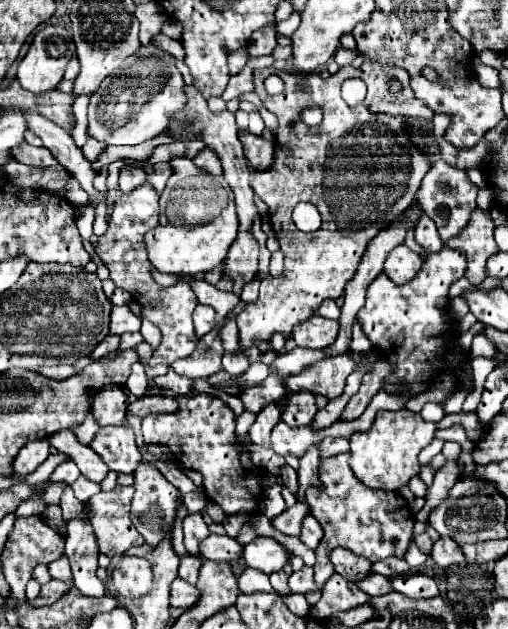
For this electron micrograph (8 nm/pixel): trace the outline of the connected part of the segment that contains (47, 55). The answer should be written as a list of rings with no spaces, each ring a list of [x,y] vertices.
[[[47,25],[47,27],[43,27],[33,37],[33,43],[31,43],[27,55],[19,63],[19,69],[17,69],[19,85],[23,89],[31,91],[31,93],[43,93],[43,91],[55,89],[59,85],[59,81],[63,79],[63,71],[65,71],[67,61],[73,55],[75,55],[75,43],[73,43],[71,33],[65,27],[61,27],[61,25]]]

